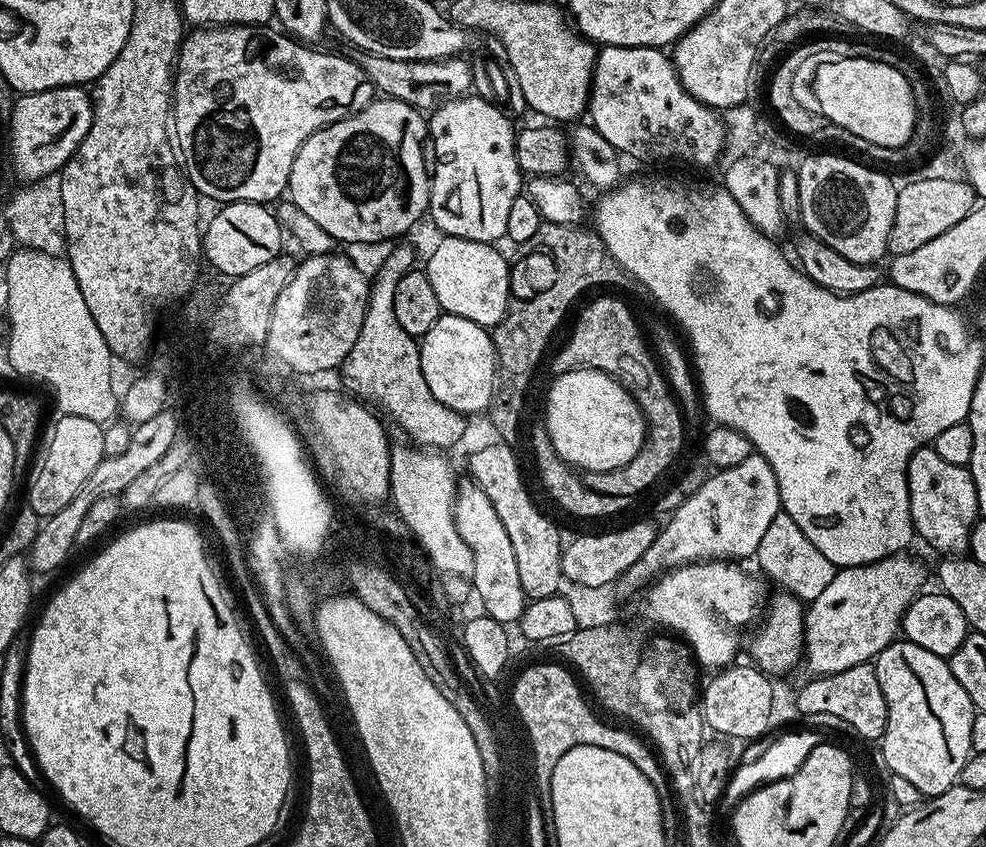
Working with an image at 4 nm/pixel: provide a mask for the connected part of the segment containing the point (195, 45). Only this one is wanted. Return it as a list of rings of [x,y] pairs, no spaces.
[[[221,24],[219,26],[200,26],[189,31],[180,44],[180,55],[176,57],[174,79],[172,82],[172,119],[174,129],[174,143],[178,149],[179,159],[182,161],[184,175],[196,187],[201,197],[209,196],[212,200],[220,200],[221,205],[237,204],[245,200],[251,204],[267,205],[268,200],[276,202],[285,195],[290,178],[290,170],[294,166],[294,158],[306,142],[318,130],[338,122],[342,118],[350,118],[358,114],[374,99],[374,89],[366,70],[356,64],[355,59],[344,56],[335,56],[332,52],[315,52],[315,47],[301,42],[283,31],[272,26],[253,26],[251,24]]]

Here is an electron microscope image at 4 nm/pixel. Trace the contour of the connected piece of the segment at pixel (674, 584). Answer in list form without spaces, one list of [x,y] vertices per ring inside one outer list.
[[[705,560],[671,568],[635,597],[636,612],[646,623],[661,624],[661,629],[682,638],[701,669],[723,670],[737,659],[740,628],[755,625],[766,608],[765,581],[740,567],[727,560]]]

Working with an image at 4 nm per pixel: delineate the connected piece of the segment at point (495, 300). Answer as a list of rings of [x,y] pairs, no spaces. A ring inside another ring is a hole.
[[[444,236],[428,256],[426,271],[441,313],[458,318],[470,318],[489,330],[508,312],[510,299],[510,264],[495,243],[474,242],[457,236]]]

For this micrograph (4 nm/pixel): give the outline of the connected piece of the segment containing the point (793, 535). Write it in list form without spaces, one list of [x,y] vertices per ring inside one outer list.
[[[784,511],[770,522],[769,529],[762,534],[755,554],[755,561],[762,568],[761,573],[772,578],[783,591],[791,593],[797,600],[811,603],[830,586],[836,577],[838,566],[832,562],[803,534],[798,524]]]

